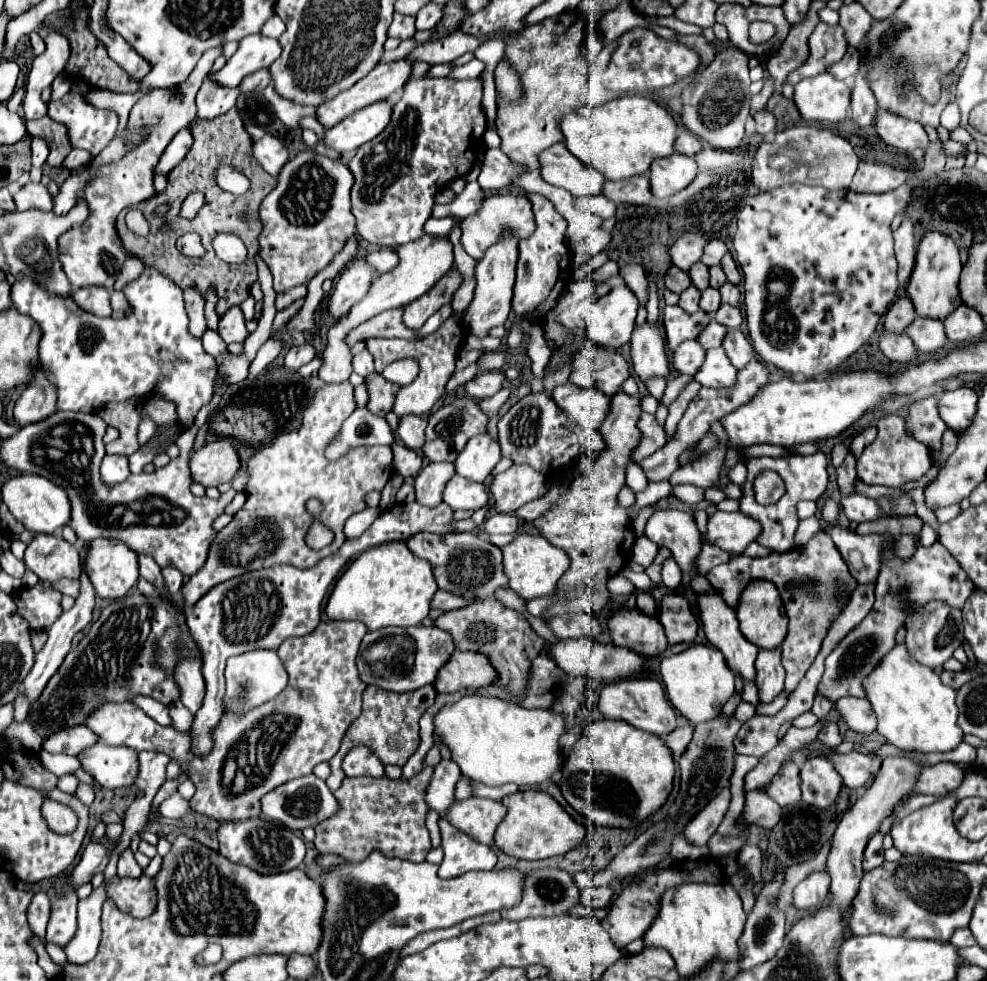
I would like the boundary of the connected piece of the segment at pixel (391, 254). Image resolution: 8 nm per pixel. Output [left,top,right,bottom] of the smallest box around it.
[367,247,399,277]

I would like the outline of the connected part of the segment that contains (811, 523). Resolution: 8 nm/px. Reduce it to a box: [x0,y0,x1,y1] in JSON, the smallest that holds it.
[794,516,820,546]

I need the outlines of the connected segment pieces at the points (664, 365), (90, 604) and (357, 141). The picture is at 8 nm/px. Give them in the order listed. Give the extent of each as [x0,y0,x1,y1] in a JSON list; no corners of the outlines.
[[631,323,671,381],[23,569,95,701],[323,101,393,153]]

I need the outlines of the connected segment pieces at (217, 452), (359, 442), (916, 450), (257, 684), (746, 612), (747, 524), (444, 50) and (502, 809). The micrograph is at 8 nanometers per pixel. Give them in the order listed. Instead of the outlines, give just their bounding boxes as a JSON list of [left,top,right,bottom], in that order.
[[189,439,241,487],[325,407,395,461],[857,417,933,487],[223,649,287,711],[737,581,787,649],[705,511,761,555],[406,31,485,65],[447,799,507,845]]

